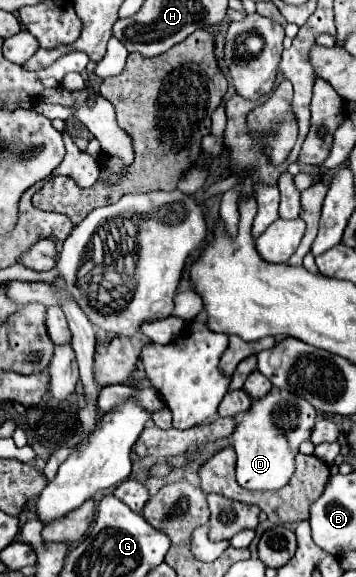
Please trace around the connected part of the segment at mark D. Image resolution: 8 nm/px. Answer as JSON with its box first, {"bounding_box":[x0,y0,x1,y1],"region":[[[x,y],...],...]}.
{"bounding_box":[232,388,316,490],"region":[[[272,388],[264,398],[256,400],[248,412],[238,420],[232,434],[236,450],[236,478],[248,490],[280,490],[294,474],[294,456],[298,446],[310,438],[316,422],[316,410],[300,396]]]}

